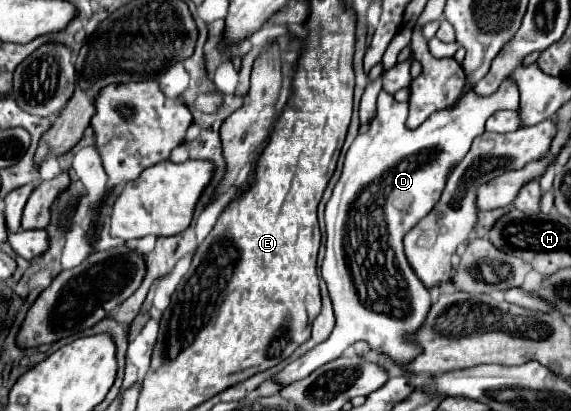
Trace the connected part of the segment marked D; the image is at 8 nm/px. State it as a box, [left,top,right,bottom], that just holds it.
[271,78,519,386]

